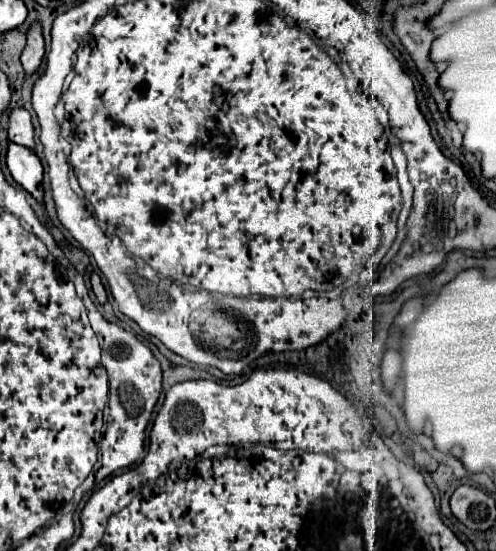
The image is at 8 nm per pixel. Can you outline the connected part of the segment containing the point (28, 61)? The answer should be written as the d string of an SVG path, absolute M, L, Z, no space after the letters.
M33 24L29 34L27 34L27 48L23 50L21 54L21 64L23 64L23 70L27 76L35 74L37 68L41 66L41 60L43 60L43 36L41 36L41 26L39 24Z

